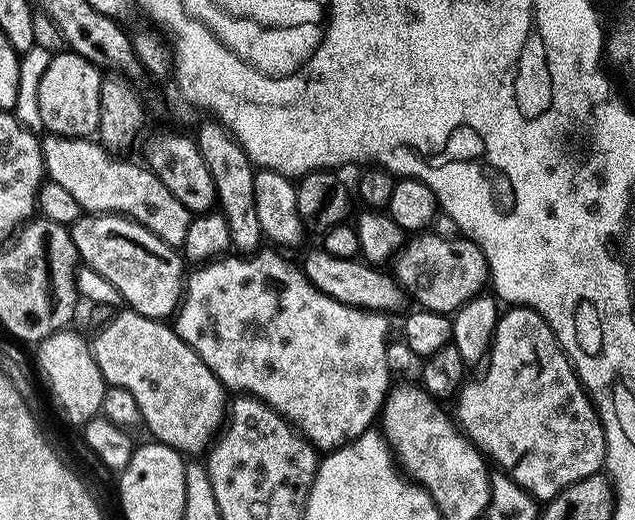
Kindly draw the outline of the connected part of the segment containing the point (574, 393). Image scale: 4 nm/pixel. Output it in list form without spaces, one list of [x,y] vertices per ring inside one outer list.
[[[511,305],[500,314],[495,326],[495,332],[491,338],[491,350],[485,356],[483,369],[483,376],[480,379],[468,378],[459,388],[458,394],[453,399],[453,404],[455,404],[453,418],[459,430],[475,444],[475,448],[490,460],[494,466],[496,463],[499,466],[496,468],[502,474],[508,475],[522,491],[527,492],[536,501],[550,501],[555,499],[569,485],[587,479],[591,475],[598,475],[604,470],[607,461],[607,442],[605,441],[605,433],[599,415],[595,411],[595,406],[591,404],[591,398],[587,395],[586,389],[583,388],[583,382],[580,381],[579,374],[571,366],[571,360],[568,359],[567,354],[563,352],[562,345],[557,341],[553,329],[549,329],[547,322],[532,307]]]

